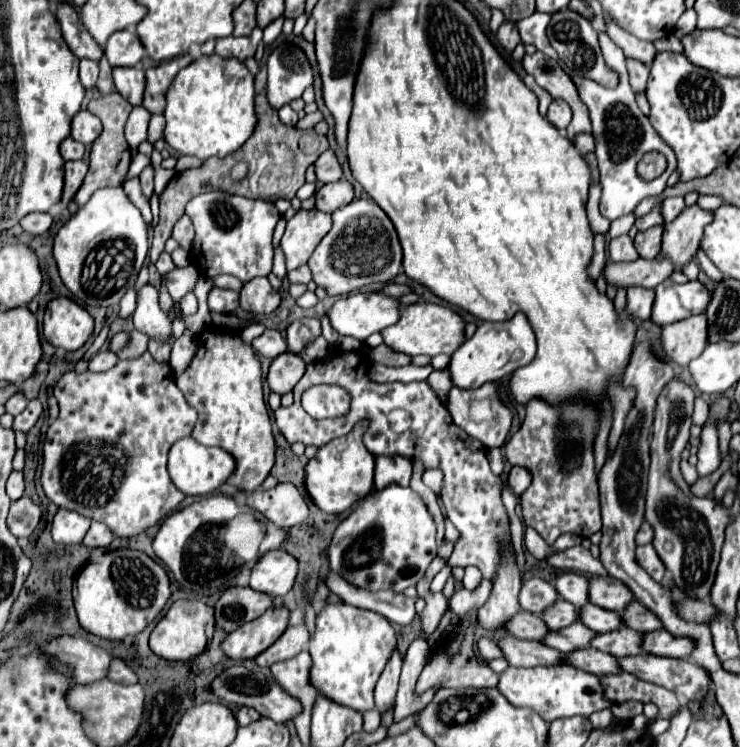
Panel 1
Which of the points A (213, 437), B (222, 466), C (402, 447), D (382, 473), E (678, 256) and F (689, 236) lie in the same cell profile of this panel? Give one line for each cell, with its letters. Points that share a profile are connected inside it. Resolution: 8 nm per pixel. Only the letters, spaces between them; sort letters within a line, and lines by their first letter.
A
B
C
D
E F

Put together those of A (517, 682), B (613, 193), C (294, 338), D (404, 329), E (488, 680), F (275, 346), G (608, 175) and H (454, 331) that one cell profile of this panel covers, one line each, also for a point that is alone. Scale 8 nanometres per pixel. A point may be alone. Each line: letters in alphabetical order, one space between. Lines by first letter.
A
B G
C
D H
E
F

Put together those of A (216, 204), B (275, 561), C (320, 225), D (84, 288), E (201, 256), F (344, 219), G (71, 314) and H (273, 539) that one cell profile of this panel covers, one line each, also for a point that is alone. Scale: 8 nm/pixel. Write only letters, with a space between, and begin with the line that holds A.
A E
B
C
D
F
G
H

